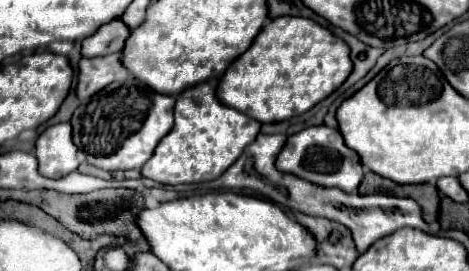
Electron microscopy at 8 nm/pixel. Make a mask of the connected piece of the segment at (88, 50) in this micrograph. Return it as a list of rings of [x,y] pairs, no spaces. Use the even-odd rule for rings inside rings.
[[[120,19],[104,23],[98,31],[82,41],[82,55],[96,57],[96,55],[110,55],[118,53],[124,47],[124,39],[128,39],[130,29],[124,27]]]

